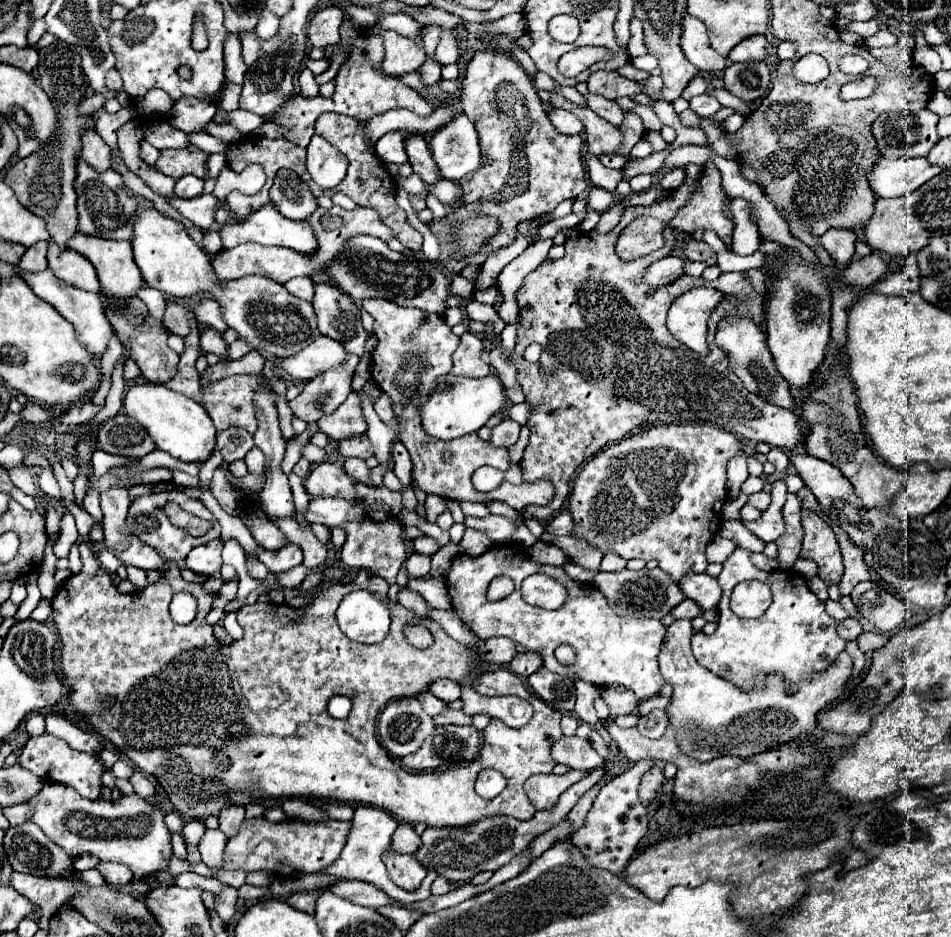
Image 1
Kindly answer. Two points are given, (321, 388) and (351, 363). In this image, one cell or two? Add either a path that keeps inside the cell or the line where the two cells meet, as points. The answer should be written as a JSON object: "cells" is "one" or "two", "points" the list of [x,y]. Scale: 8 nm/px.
{"cells":"one","points":[[339,377]]}

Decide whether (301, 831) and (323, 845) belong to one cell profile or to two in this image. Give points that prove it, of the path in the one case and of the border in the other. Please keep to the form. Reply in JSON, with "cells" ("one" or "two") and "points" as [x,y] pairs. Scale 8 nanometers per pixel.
{"cells":"one","points":[[314,843]]}

